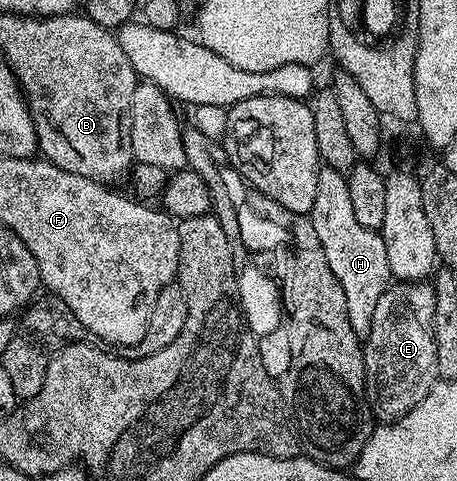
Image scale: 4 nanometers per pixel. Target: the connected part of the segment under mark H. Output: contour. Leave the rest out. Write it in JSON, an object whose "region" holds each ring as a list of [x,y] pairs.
{"region":[[[322,165],[317,172],[315,188],[315,204],[311,211],[319,244],[323,244],[323,252],[327,256],[327,264],[331,264],[331,272],[335,272],[335,280],[343,288],[343,297],[347,300],[347,320],[351,320],[351,328],[358,338],[364,340],[371,332],[371,316],[375,312],[375,304],[379,304],[379,296],[391,284],[389,265],[387,264],[387,247],[383,245],[380,233],[371,228],[363,228],[355,217],[355,208],[351,205],[351,188],[346,175],[335,172],[335,168]]]}

